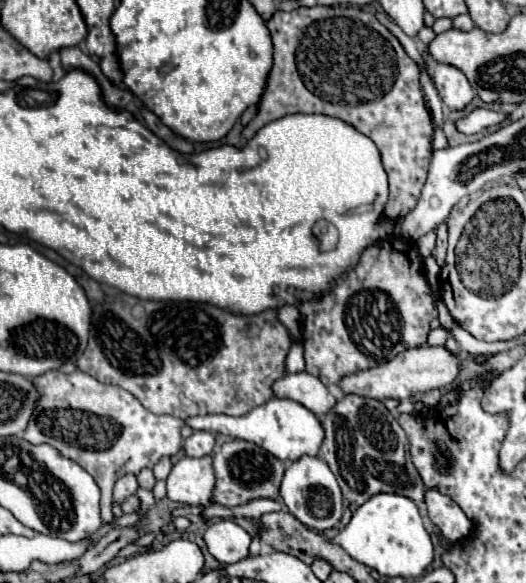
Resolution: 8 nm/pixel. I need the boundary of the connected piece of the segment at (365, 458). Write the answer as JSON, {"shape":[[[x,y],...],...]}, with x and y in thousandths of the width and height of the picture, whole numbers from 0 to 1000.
{"shape":[[[656,676],[648,686],[641,686],[633,703],[625,703],[606,720],[618,741],[606,782],[633,806],[663,875],[675,878],[694,858],[721,844],[751,844],[774,851],[797,871],[804,871],[808,830],[781,792],[778,758],[755,717],[732,700],[724,686]]]}

